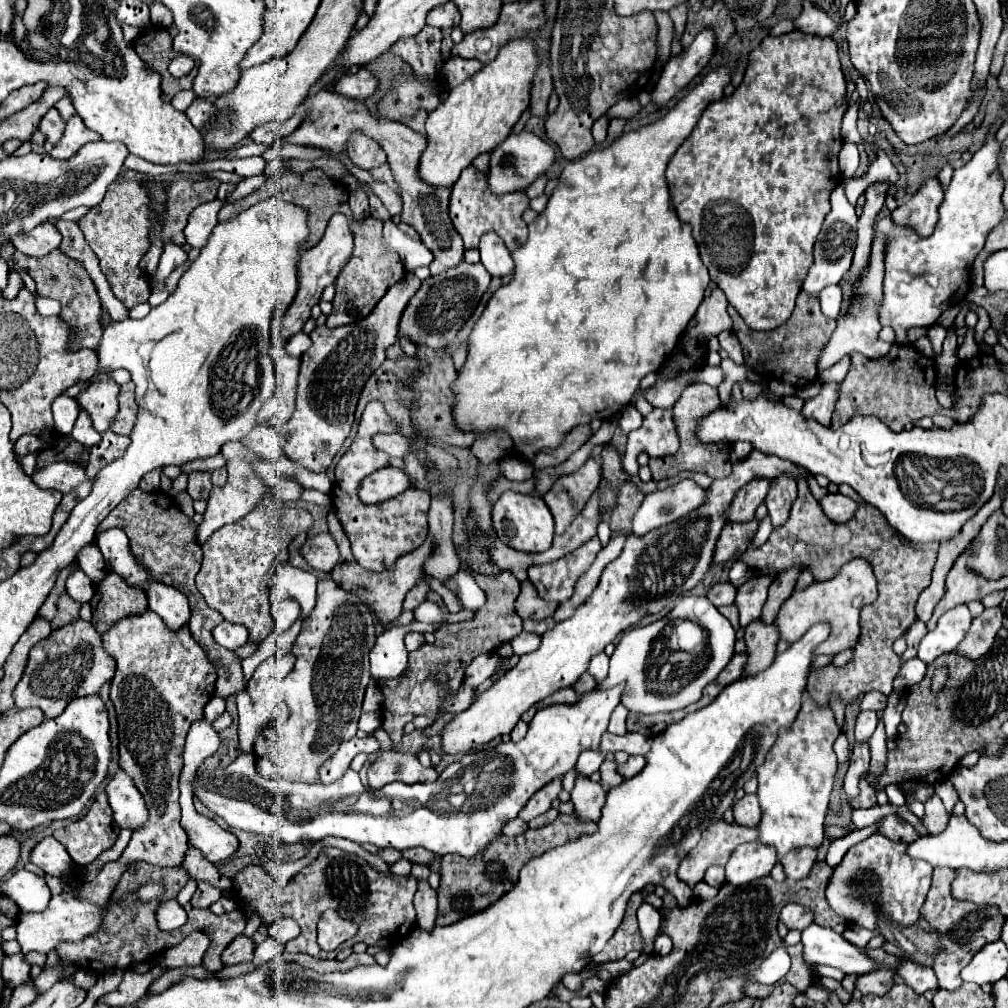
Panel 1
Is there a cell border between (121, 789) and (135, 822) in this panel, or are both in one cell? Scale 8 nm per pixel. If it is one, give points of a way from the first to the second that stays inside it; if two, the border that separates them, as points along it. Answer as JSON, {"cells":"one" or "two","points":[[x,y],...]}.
{"cells":"one","points":[[134,796]]}

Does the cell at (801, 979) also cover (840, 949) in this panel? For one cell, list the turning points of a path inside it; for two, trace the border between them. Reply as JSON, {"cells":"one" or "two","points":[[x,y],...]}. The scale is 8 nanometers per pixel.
{"cells":"two","points":[[801,942],[803,959],[805,960],[805,963],[810,964],[810,966]]}

